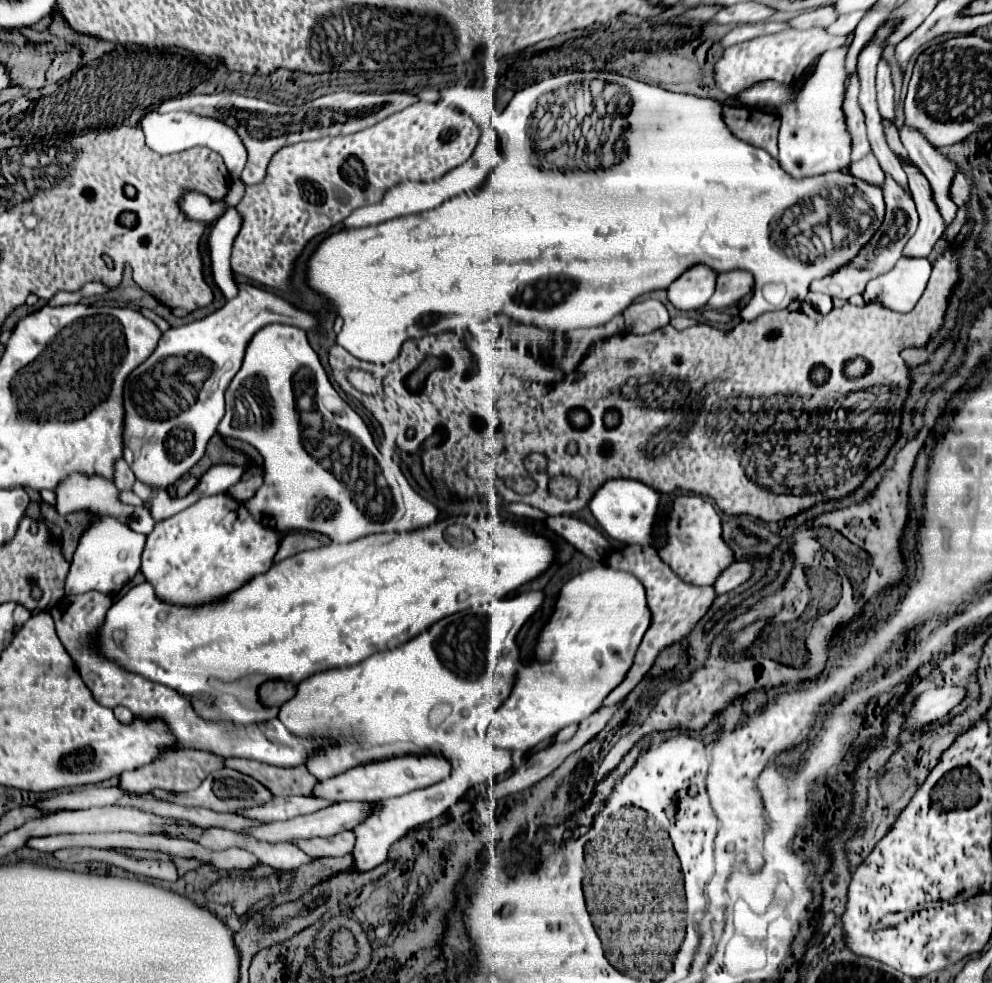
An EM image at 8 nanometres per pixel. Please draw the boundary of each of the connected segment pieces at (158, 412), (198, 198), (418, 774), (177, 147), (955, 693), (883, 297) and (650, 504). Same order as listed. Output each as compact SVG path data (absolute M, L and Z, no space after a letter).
M240 284L240 294L232 300L228 300L220 310L214 314L208 314L200 320L194 320L186 326L170 328L162 334L158 348L142 362L124 384L124 460L132 468L138 480L166 488L174 484L182 474L186 474L206 452L206 446L210 438L216 434L216 428L224 416L224 390L228 388L228 382L234 378L234 374L240 370L244 350L252 336L264 328L266 324L282 322L282 324L294 324L302 330L314 330L316 320L292 308L288 302L284 302L278 294L250 286Z
M188 192L186 198L184 198L182 208L184 208L184 212L190 218L194 218L194 220L206 220L210 224L210 222L214 222L216 218L220 218L224 214L224 210L228 208L228 204L226 204L226 200L224 202L212 202L206 196L202 196L202 194Z
M436 754L396 756L396 758L388 758L388 760L380 760L380 762L362 764L362 766L356 766L356 768L348 770L346 774L328 778L324 782L318 782L314 794L320 796L320 798L328 798L332 802L386 800L386 798L402 796L402 794L408 794L412 790L426 788L426 786L432 786L436 782L442 782L452 772L450 768L452 768L452 760L448 760L444 756L436 756Z
M150 112L142 118L140 126L144 130L148 148L158 154L172 154L172 152L184 152L194 146L206 146L224 158L224 164L234 178L238 178L238 174L246 166L248 152L244 150L240 136L236 134L236 130L232 130L230 126L224 126L224 122L216 118L204 118L198 114L188 114L188 112L164 112L164 114Z
M942 686L942 688L930 688L926 690L914 708L908 712L908 728L920 728L926 726L942 716L946 716L954 706L958 706L968 696L968 690L964 686Z
M902 256L888 272L868 282L864 300L882 302L896 312L910 312L922 296L930 278L930 262L926 258Z
M608 480L592 498L590 510L594 518L600 522L600 526L608 532L610 538L628 542L628 544L640 544L640 546L656 546L654 542L654 522L660 508L660 492L654 488L638 482L638 480Z

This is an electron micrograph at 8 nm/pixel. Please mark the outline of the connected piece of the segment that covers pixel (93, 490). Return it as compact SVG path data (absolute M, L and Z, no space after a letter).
M70 474L70 478L64 478L64 482L60 482L60 486L56 486L56 510L58 514L66 516L78 510L86 510L92 516L112 516L112 518L120 518L120 522L128 522L128 526L132 526L132 530L142 532L142 534L150 534L154 528L154 520L150 516L150 512L140 506L130 506L124 504L120 500L120 490L116 488L116 484L108 478L100 478L100 476L86 476L86 474Z

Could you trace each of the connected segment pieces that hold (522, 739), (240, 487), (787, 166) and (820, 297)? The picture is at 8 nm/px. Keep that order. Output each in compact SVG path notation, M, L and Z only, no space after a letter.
M596 566L570 578L562 586L556 610L540 634L536 646L536 660L518 672L510 698L494 714L488 736L492 738L492 744L496 748L530 750L548 742L558 730L570 724L578 724L580 720L596 712L602 706L604 698L624 680L624 674L628 674L636 650L648 626L652 624L645 589L637 578L631 577L634 576L612 570L608 566Z
M252 476L250 480L242 480L242 482L234 484L228 490L228 494L232 498L236 498L238 502L246 502L246 500L250 500L256 494L256 490L260 488L260 484L262 484L262 476Z
M848 46L828 50L824 56L820 56L812 76L806 78L804 84L798 84L798 88L788 90L778 82L760 82L760 86L744 90L744 94L740 94L738 98L746 104L774 106L780 110L782 126L778 136L778 148L780 148L778 162L794 178L818 176L824 172L834 172L850 166L852 138L846 126L846 116L842 112L842 102L846 94L844 82L848 76L844 66L846 54Z
M809 292L805 302L811 303L822 314L827 314L833 308L831 297L823 293Z

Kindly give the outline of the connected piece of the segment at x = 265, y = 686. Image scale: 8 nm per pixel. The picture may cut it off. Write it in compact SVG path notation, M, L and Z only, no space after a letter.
M267 681L263 683L258 691L262 703L266 706L282 705L285 701L293 698L297 686L284 681Z

